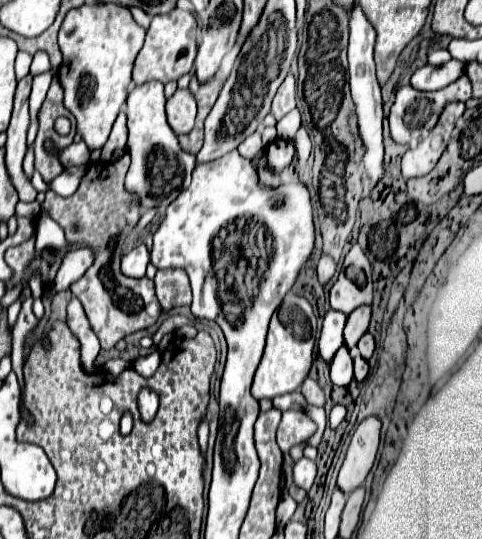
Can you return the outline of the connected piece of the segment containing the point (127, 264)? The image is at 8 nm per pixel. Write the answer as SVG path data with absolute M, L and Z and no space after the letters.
M138 244L132 252L122 258L122 272L130 278L142 278L146 274L146 266L150 262L150 252L146 244Z

